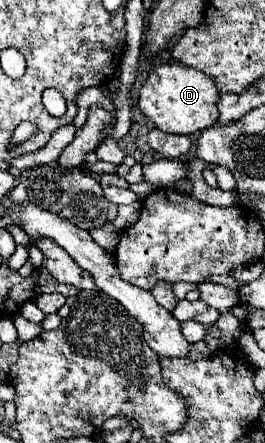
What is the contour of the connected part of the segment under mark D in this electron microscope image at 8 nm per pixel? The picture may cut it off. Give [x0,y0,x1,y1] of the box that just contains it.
[138,65,220,135]

